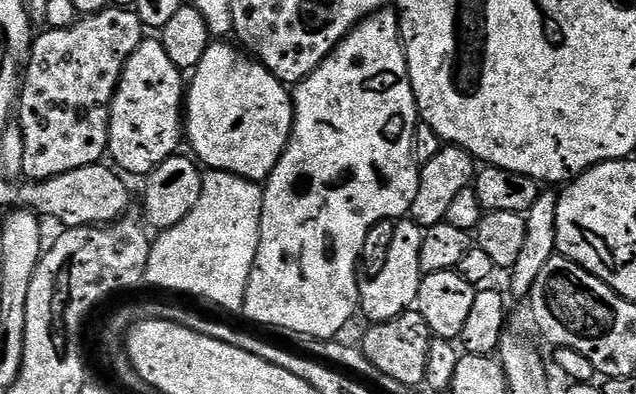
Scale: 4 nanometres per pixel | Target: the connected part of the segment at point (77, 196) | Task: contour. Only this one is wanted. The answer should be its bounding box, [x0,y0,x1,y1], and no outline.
[21,164,129,228]

